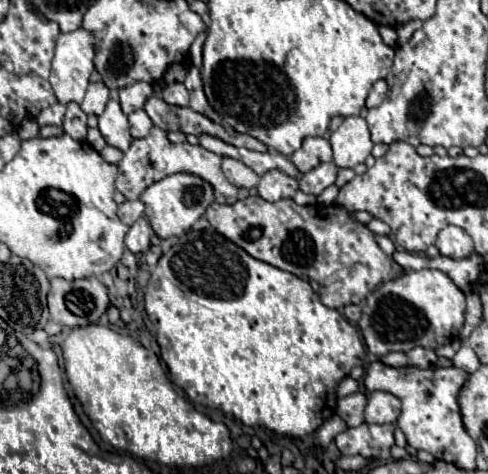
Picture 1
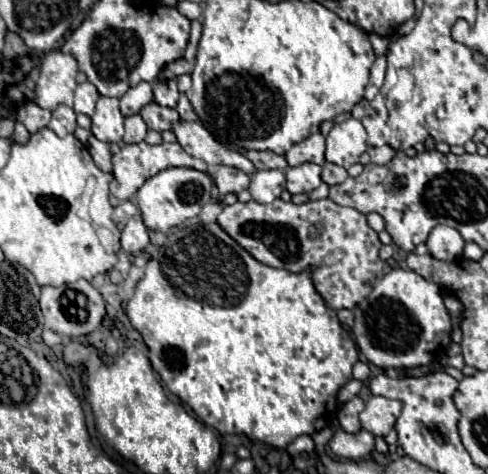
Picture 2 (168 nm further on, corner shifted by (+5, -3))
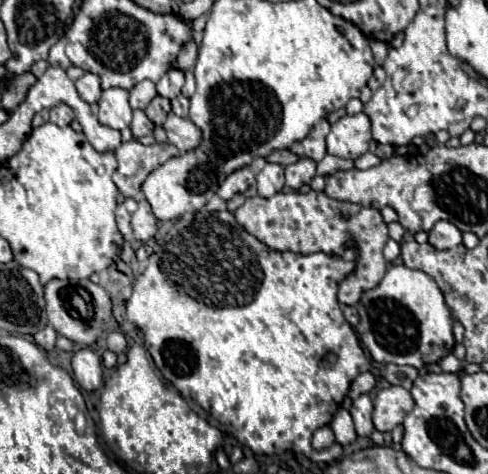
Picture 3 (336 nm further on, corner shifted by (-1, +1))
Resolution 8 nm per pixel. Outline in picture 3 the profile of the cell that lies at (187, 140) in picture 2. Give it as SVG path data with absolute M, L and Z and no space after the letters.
M169 113L167 121L163 123L163 129L167 131L169 143L173 143L181 153L187 153L199 147L201 129L191 119L183 119L183 117L177 117L175 113Z

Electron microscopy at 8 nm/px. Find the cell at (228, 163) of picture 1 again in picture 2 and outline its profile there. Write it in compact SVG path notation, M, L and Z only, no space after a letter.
M221 165L213 171L213 181L219 189L221 195L227 195L227 193L241 193L243 189L249 187L249 181L251 177L241 171L241 169L235 169L235 167L227 167L227 165Z

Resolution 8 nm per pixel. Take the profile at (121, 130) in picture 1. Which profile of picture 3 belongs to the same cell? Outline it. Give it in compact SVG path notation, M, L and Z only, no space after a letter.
M105 89L99 99L99 123L117 131L131 125L129 91L125 89Z

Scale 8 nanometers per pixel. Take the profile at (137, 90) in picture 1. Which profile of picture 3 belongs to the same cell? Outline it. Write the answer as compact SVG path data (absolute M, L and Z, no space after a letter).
M141 81L129 93L131 93L131 99L129 99L131 109L145 109L151 103L151 99L157 95L157 89L153 81Z

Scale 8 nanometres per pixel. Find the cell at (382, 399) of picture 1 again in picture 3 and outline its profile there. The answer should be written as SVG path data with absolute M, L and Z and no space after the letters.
M391 385L377 393L373 405L373 425L377 431L385 433L395 429L403 421L403 417L413 409L413 397L407 389Z

